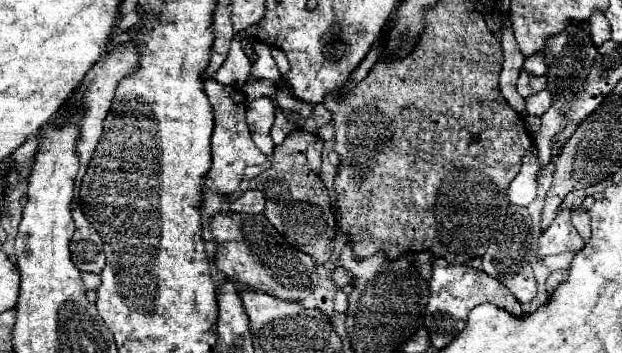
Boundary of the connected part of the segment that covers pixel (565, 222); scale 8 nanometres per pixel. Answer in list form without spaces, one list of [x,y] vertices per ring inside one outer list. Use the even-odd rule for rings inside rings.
[[[561,208],[557,218],[539,238],[539,256],[545,258],[549,254],[561,254],[565,250],[579,252],[583,246],[585,242],[579,238],[575,226],[571,224],[571,212]]]

